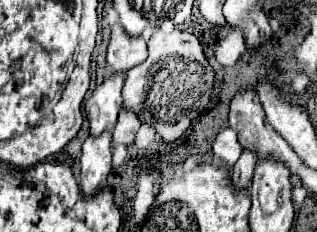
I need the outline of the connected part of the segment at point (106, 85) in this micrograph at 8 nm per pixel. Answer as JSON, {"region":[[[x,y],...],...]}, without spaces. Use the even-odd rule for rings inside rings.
{"region":[[[110,73],[86,101],[84,109],[90,121],[90,135],[98,135],[116,125],[116,117],[122,107],[122,85],[124,73]]]}

